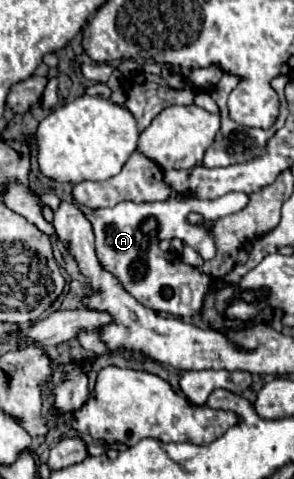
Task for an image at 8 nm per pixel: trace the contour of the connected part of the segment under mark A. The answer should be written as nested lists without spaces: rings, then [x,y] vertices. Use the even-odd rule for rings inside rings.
[[[227,193],[213,201],[199,201],[191,195],[171,195],[159,203],[133,203],[121,201],[111,209],[95,209],[85,217],[93,225],[95,249],[101,265],[111,271],[121,285],[145,307],[167,313],[175,317],[191,317],[201,311],[205,293],[209,291],[211,277],[195,267],[189,267],[175,253],[165,253],[157,245],[161,239],[181,239],[191,245],[203,259],[215,257],[215,241],[209,229],[213,221],[241,211],[249,203],[245,193]],[[189,213],[203,215],[201,225],[191,225],[187,221]]]

